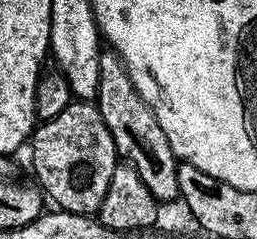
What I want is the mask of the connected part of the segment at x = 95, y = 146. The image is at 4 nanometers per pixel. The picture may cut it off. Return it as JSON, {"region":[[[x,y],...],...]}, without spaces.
{"region":[[[72,101],[64,113],[35,126],[33,143],[33,178],[37,186],[49,198],[51,195],[61,210],[88,216],[97,213],[104,193],[108,193],[108,181],[112,181],[112,173],[120,162],[112,133],[108,133],[97,106],[90,101]]]}

